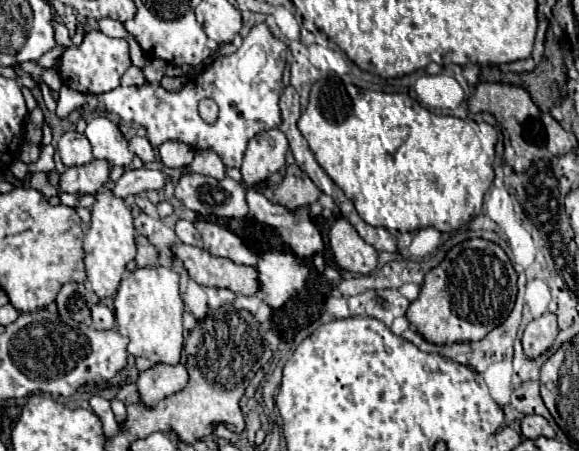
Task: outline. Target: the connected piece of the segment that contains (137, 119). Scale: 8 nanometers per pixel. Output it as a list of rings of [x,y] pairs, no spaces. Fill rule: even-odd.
[[[254,25],[240,49],[228,57],[216,57],[202,73],[190,79],[180,91],[170,93],[160,85],[142,87],[116,87],[106,93],[86,95],[86,111],[110,111],[122,117],[126,123],[138,123],[146,127],[148,141],[160,147],[164,141],[182,141],[192,149],[210,147],[218,153],[226,167],[240,167],[246,143],[260,131],[280,127],[278,97],[282,91],[282,71],[286,65],[288,47],[276,39],[266,25]],[[200,99],[214,99],[220,107],[216,123],[206,123],[198,115]]]

